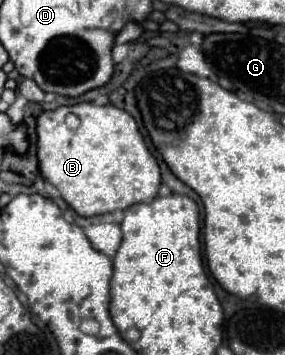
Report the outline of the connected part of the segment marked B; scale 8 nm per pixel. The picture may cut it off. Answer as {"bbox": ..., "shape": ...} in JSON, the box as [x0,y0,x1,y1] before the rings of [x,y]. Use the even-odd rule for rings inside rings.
{"bbox":[37,102,161,216],"shape":[[[81,102],[75,106],[59,106],[57,110],[43,112],[37,118],[37,156],[39,170],[47,182],[57,186],[63,200],[81,216],[97,216],[115,210],[125,210],[139,202],[149,202],[157,196],[161,184],[161,168],[155,156],[149,152],[135,118],[113,104],[97,106],[93,102]],[[75,114],[79,126],[71,128],[67,118]]]}

